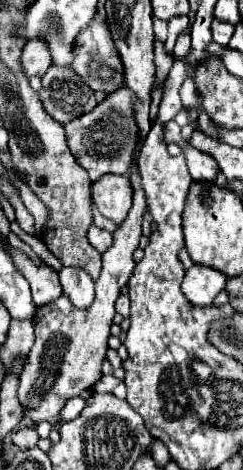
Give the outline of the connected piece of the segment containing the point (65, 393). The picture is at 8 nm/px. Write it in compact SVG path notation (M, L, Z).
M135 160L129 170L129 180L133 186L133 206L127 218L113 232L113 246L107 252L103 252L103 268L95 282L93 304L85 310L78 309L67 296L62 294L55 302L39 306L35 312L35 318L33 318L35 344L29 352L29 362L21 374L21 382L17 390L17 398L23 406L23 414L33 424L39 424L39 422L57 424L59 412L65 406L65 400L79 396L83 390L93 388L95 382L101 378L101 362L107 352L109 328L115 316L113 304L119 296L119 290L129 280L129 274L133 274L133 266L135 266L133 250L139 246L141 218L147 210L145 190L141 186L141 176L139 176Z

